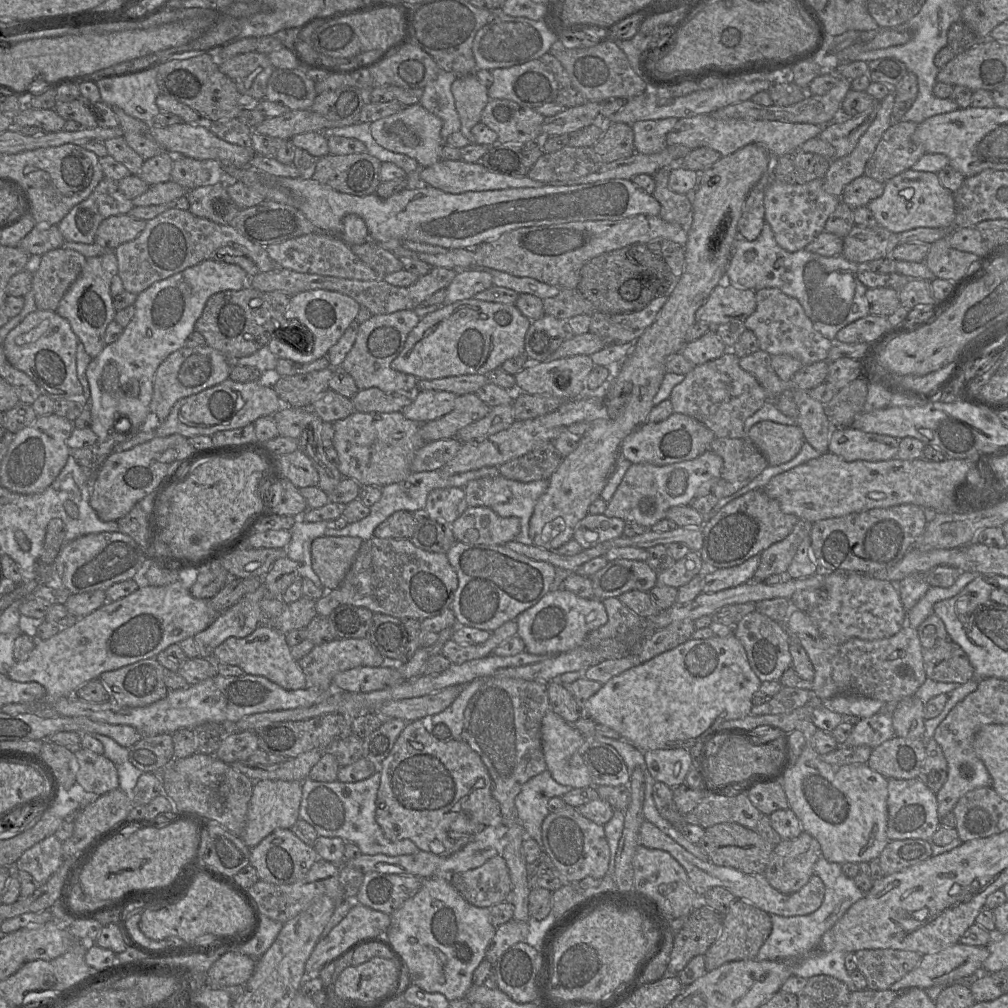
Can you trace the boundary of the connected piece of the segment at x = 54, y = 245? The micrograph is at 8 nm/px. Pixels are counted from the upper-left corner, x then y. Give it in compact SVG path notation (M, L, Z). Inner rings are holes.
M36 224L21 240L18 247L29 255L43 255L60 248L65 242L57 225Z

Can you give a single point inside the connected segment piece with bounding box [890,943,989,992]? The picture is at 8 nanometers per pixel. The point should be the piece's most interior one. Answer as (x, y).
(957, 961)

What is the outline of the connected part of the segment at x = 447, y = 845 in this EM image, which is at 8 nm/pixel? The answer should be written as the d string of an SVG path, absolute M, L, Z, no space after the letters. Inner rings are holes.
M423 720L407 722L389 755L382 761L376 799L376 821L392 841L409 839L419 850L448 857L471 842L472 837L501 816L500 805L492 795L492 780L480 756L464 741L439 740Z

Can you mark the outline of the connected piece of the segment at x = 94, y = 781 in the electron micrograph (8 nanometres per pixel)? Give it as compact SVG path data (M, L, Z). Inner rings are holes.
M81 746L74 749L74 754L79 765L78 792L102 795L119 788L117 767L111 760Z

